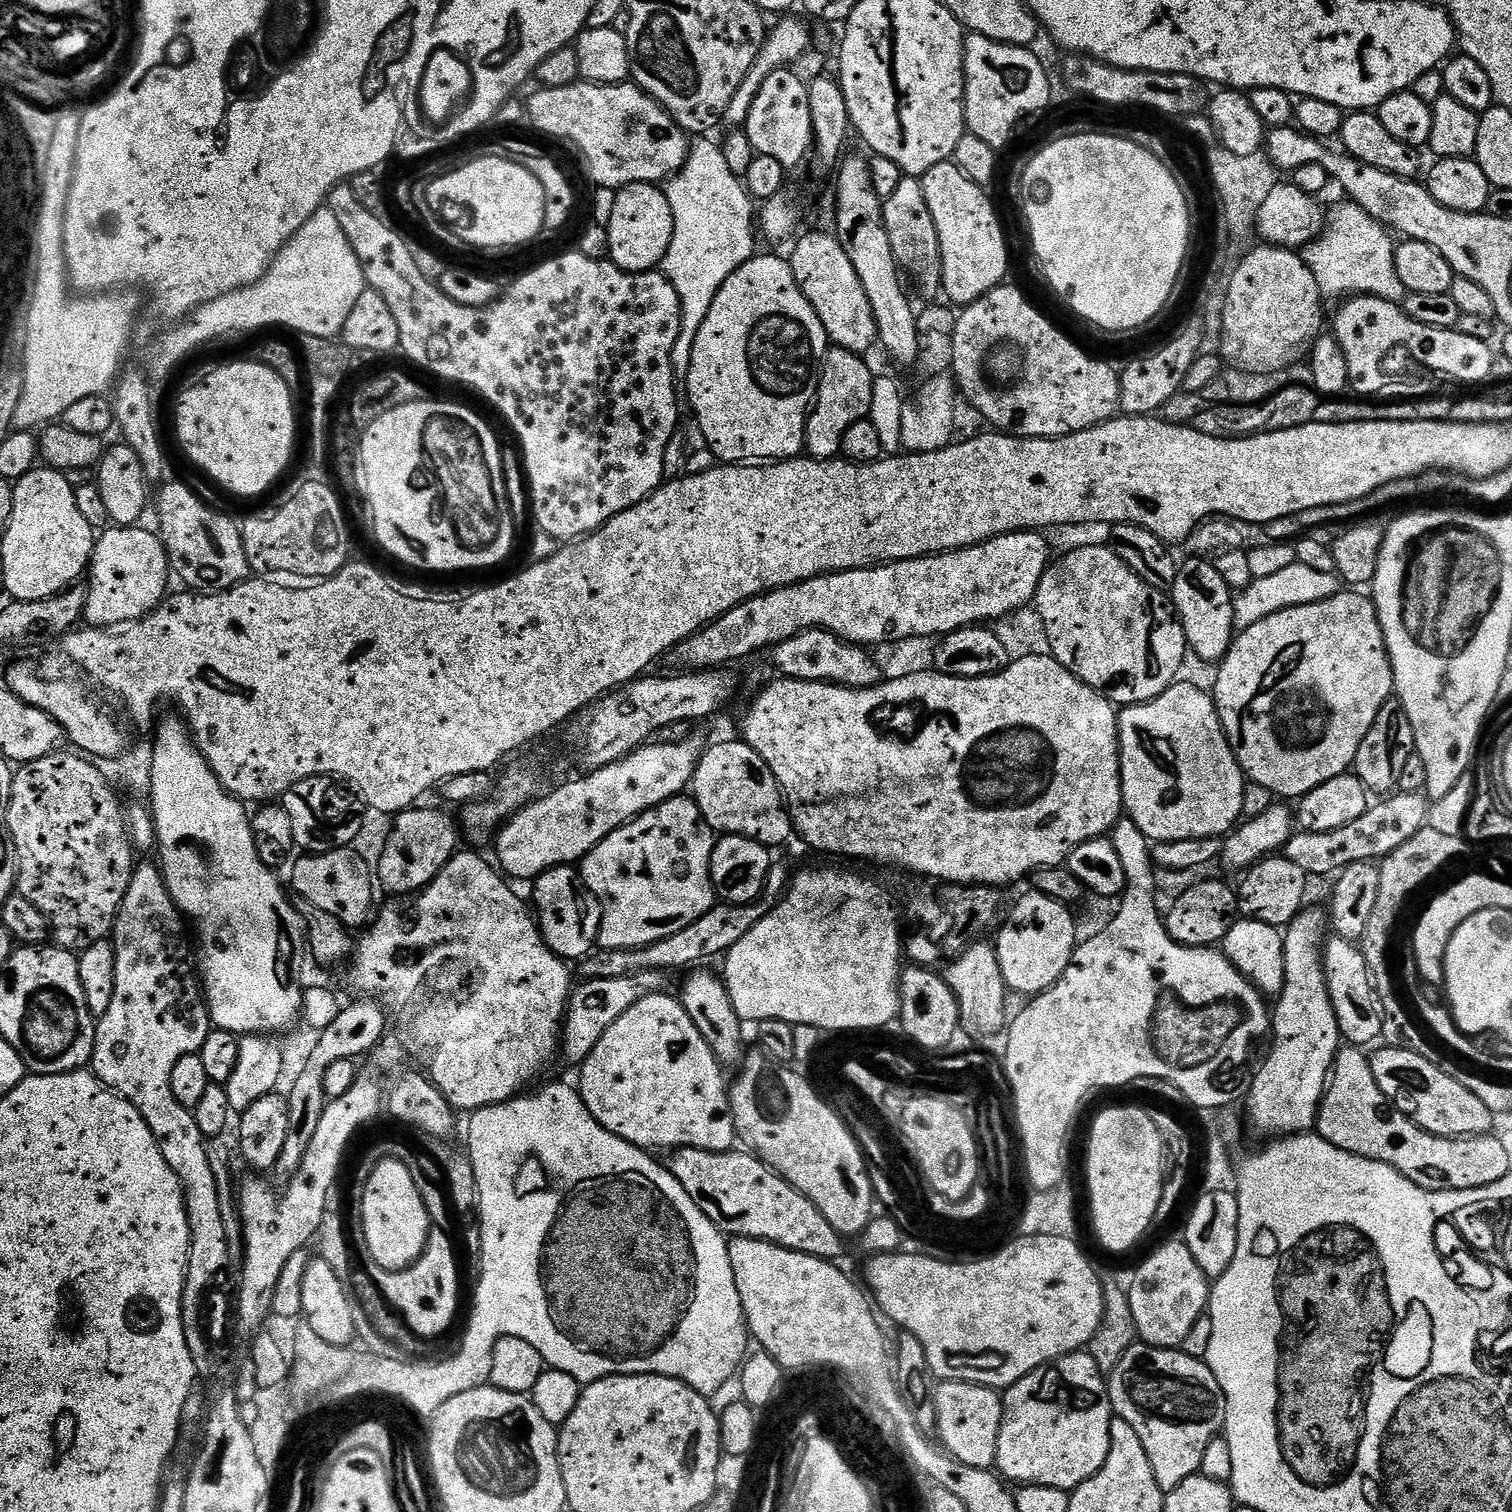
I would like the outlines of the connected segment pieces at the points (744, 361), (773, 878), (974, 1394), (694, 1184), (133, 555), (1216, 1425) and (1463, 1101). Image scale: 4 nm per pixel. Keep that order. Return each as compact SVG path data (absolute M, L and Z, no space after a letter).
M753 255L751 260L726 282L722 282L722 290L714 298L710 310L706 314L706 322L702 322L702 330L698 330L698 338L694 338L694 350L690 358L690 366L686 373L688 379L688 404L696 415L696 424L704 435L707 451L711 452L717 461L724 464L738 464L745 462L779 462L799 457L804 452L804 427L808 425L808 413L816 398L817 372L824 362L824 354L830 347L830 341L818 314L810 306L810 302L802 294L798 282L794 278L794 270L787 259L780 256Z
M780 862L773 863L768 871L768 880L764 883L764 895L752 904L726 904L717 903L698 922L690 922L686 930L678 930L678 934L670 934L670 938L662 938L653 944L647 944L641 948L623 948L622 950L593 951L579 961L581 977L590 980L602 978L622 978L632 976L636 972L663 972L669 973L674 968L691 969L693 966L703 965L704 960L712 960L723 957L738 942L738 938L746 938L746 934L758 923L762 917L776 907L778 901L786 891L786 885L790 880L790 871Z
M949 1380L935 1385L936 1425L935 1431L940 1431L939 1443L943 1445L949 1456L955 1460L966 1462L966 1466L992 1468L996 1462L996 1447L1000 1423L1004 1413L1004 1402L1001 1393L994 1388L985 1388L982 1384L962 1384L959 1380Z
M678 1148L671 1153L670 1171L674 1178L678 1178L678 1182L682 1182L682 1190L686 1190L690 1198L694 1198L698 1210L702 1210L702 1214L706 1214L706 1218L710 1218L710 1222L714 1222L729 1237L749 1236L755 1240L768 1240L795 1252L810 1254L823 1260L839 1261L839 1256L844 1252L845 1237L834 1230L819 1212L818 1206L789 1181L773 1172L757 1156L744 1150L736 1151L707 1152L701 1148Z
M112 526L101 531L86 569L88 597L83 623L105 629L144 619L164 603L169 591L168 576L170 580L168 555L155 531L147 532L144 526Z
M1137 1342L1122 1354L1106 1383L1113 1413L1130 1422L1130 1427L1138 1433L1138 1439L1146 1449L1146 1458L1150 1458L1150 1470L1154 1470L1154 1478L1158 1478L1158 1486L1165 1494L1173 1492L1179 1484L1186 1482L1186 1478L1199 1473L1206 1446L1221 1435L1224 1427L1220 1387L1204 1360L1190 1358L1182 1350L1152 1348Z
M1380 1046L1376 1050L1376 1053L1371 1053L1369 1064L1378 1090L1382 1090L1382 1094L1392 1107L1399 1110L1403 1116L1411 1118L1422 1130L1435 1136L1451 1136L1453 1138L1483 1136L1493 1131L1493 1112L1483 1105L1474 1094L1470 1094L1470 1090L1466 1090L1466 1086L1454 1082L1454 1078L1450 1078L1450 1074L1442 1074L1442 1070L1438 1070L1438 1066L1434 1062L1426 1062L1426 1058L1422 1058L1422 1054L1414 1054L1414 1050L1409 1048Z

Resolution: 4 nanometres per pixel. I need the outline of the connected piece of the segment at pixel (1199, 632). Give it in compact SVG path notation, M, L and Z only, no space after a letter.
M1188 558L1184 565L1175 569L1170 580L1170 603L1180 621L1184 637L1191 655L1200 660L1219 662L1228 653L1228 647L1234 639L1234 603L1233 589L1218 574L1215 563L1208 558Z

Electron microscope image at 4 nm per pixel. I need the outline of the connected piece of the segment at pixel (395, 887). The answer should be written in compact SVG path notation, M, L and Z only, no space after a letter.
M413 806L406 812L401 812L395 817L392 824L392 833L388 836L388 841L384 844L384 849L380 852L380 872L378 868L378 884L388 892L393 892L393 897L404 898L407 892L411 894L419 893L427 888L429 882L442 871L444 865L456 855L458 845L456 845L456 832L458 836L458 824L444 812L439 812L436 808L420 808L424 806Z

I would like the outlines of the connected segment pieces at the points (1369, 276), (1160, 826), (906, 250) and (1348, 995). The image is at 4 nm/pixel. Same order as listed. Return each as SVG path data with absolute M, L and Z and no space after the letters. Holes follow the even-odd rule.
M1343 203L1330 208L1324 231L1302 252L1305 266L1318 282L1321 297L1377 296L1393 302L1403 301L1406 290L1394 266L1396 244L1391 240L1389 229L1366 214L1362 206Z
M1174 682L1161 696L1148 700L1144 704L1129 704L1119 713L1120 721L1120 777L1122 778L1122 794L1124 795L1124 812L1127 819L1134 821L1138 830L1147 836L1149 841L1161 840L1200 840L1203 836L1219 836L1233 831L1241 819L1242 790L1246 783L1244 771L1236 763L1232 755L1232 747L1228 745L1228 737L1224 734L1224 728L1220 724L1220 716L1216 713L1216 702L1211 695L1208 696L1200 688L1192 684L1180 684Z
M901 175L894 194L884 201L884 225L890 238L890 250L894 250L896 263L901 273L912 275L916 288L925 296L925 301L932 302L941 295L942 250L938 238L938 226L934 226L934 214L926 206L926 194L923 183L917 177ZM937 295L937 296L936 296Z
M1332 938L1325 943L1322 949L1324 958L1324 977L1328 983L1328 993L1334 1006L1334 1014L1338 1018L1341 1037L1349 1045L1375 1045L1384 1035L1384 1017L1380 1015L1380 1006L1372 986L1372 975L1366 970L1366 958L1362 958L1359 947L1353 941Z

